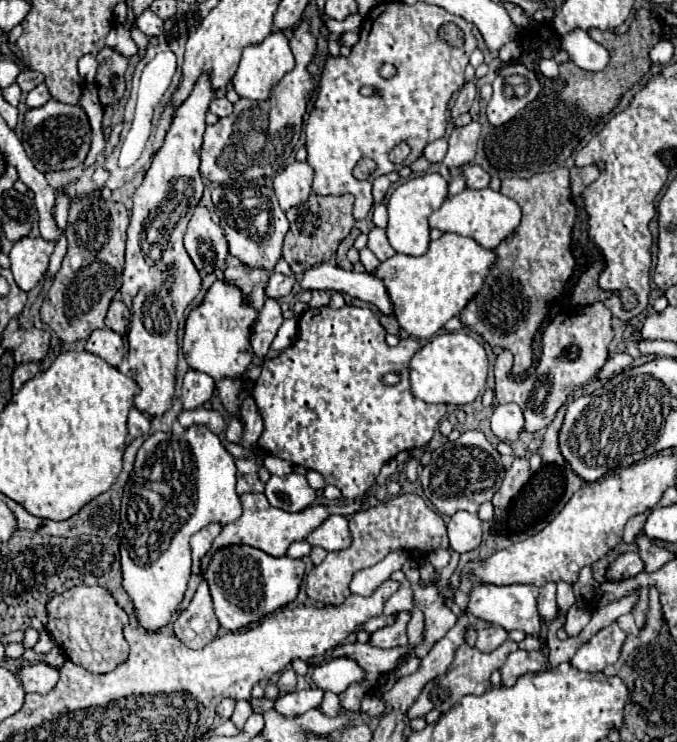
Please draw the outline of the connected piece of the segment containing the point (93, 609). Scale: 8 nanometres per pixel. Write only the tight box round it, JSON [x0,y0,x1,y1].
[48,586,129,674]

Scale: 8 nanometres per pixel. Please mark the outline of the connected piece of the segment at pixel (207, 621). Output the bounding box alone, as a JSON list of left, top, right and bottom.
[174,578,218,648]

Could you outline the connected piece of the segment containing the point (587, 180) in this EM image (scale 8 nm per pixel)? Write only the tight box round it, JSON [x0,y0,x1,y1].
[570,164,600,198]

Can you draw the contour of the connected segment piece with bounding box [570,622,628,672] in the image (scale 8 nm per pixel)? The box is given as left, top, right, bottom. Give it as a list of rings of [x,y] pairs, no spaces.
[[[612,622],[610,626],[598,630],[588,642],[584,642],[576,650],[570,664],[584,672],[600,672],[618,660],[626,636],[628,634],[616,622]]]

